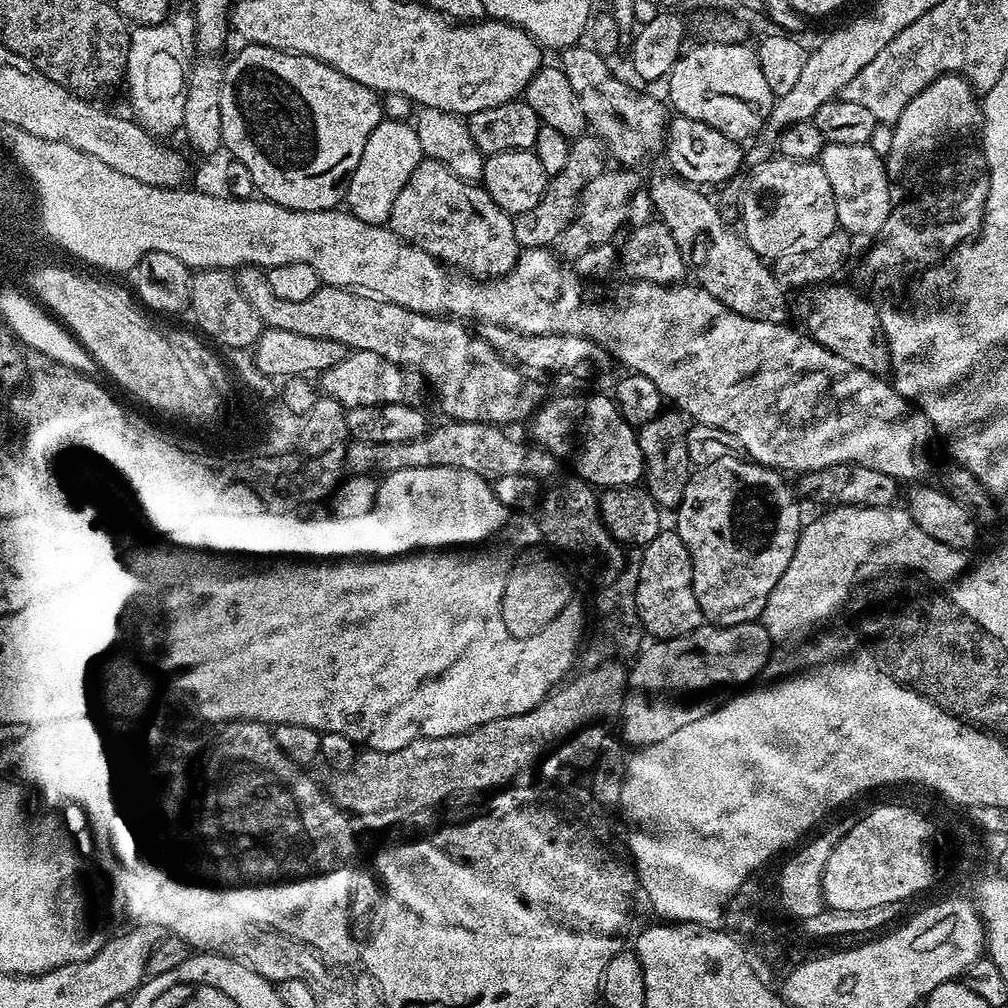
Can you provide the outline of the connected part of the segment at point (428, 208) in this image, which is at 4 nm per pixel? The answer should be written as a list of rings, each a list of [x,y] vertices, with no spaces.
[[[427,158],[394,198],[387,227],[449,268],[477,278],[505,276],[522,251],[518,238],[514,238],[512,217],[490,198],[483,183],[458,178],[442,162]]]

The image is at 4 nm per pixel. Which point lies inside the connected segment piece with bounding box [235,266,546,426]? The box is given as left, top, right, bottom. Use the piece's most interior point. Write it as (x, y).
(471, 382)

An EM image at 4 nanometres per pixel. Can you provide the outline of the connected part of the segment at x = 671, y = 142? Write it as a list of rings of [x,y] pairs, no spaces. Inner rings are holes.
[[[673,115],[668,122],[666,133],[666,157],[673,173],[691,185],[724,184],[746,160],[746,152],[737,141],[726,134],[714,130],[714,126],[706,126],[706,122],[698,122],[694,118]]]

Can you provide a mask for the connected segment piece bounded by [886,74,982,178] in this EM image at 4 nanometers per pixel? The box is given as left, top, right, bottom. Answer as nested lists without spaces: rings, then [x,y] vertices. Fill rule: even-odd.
[[[949,74],[938,77],[910,100],[906,110],[902,110],[896,123],[891,125],[893,142],[886,157],[889,177],[896,178],[899,172],[906,171],[915,160],[920,160],[927,152],[934,151],[943,140],[948,140],[975,124],[977,127],[981,120],[982,104],[978,93],[963,75]]]

